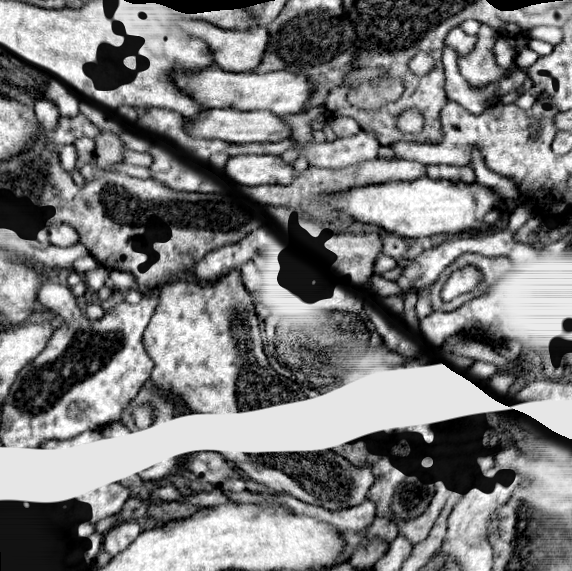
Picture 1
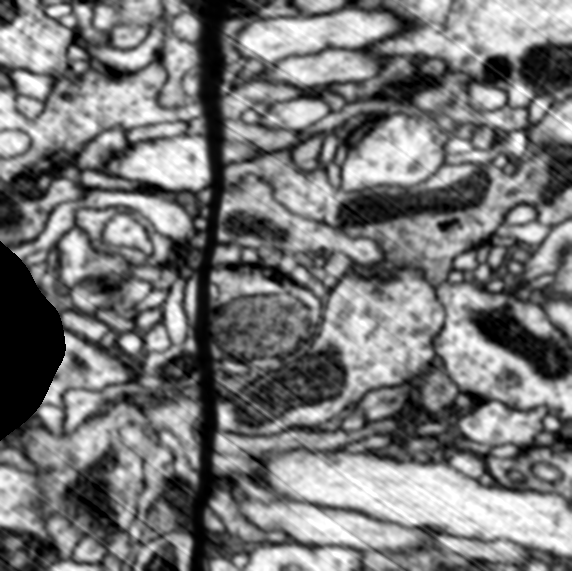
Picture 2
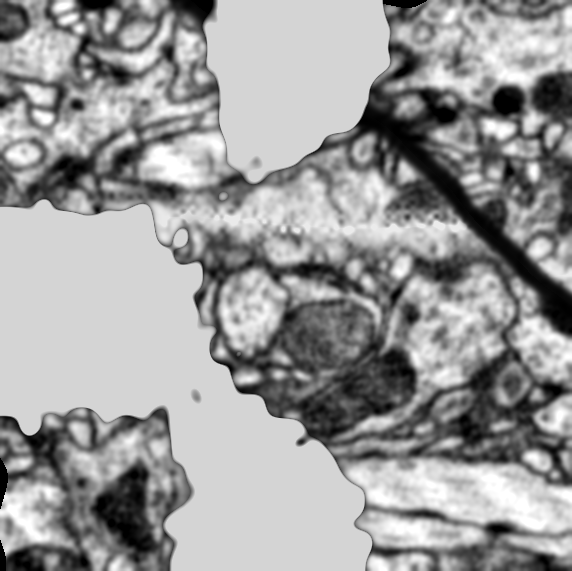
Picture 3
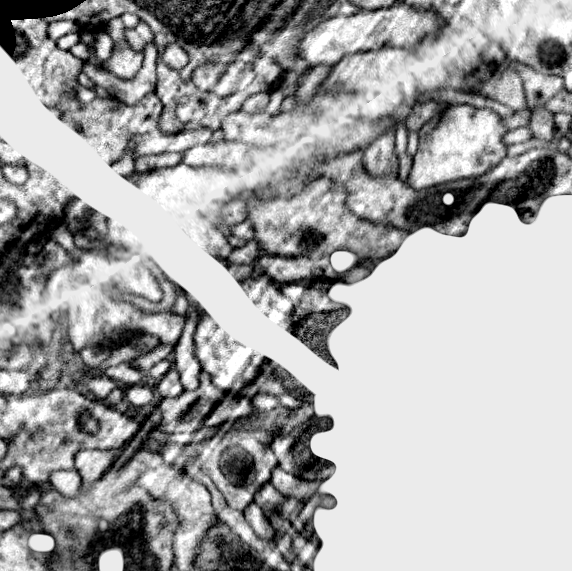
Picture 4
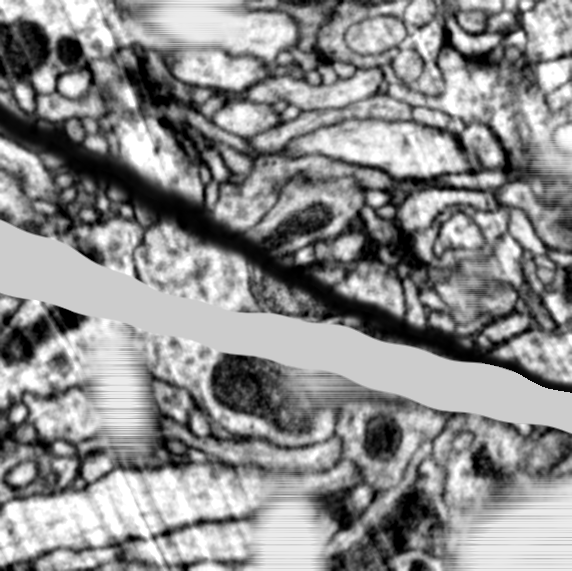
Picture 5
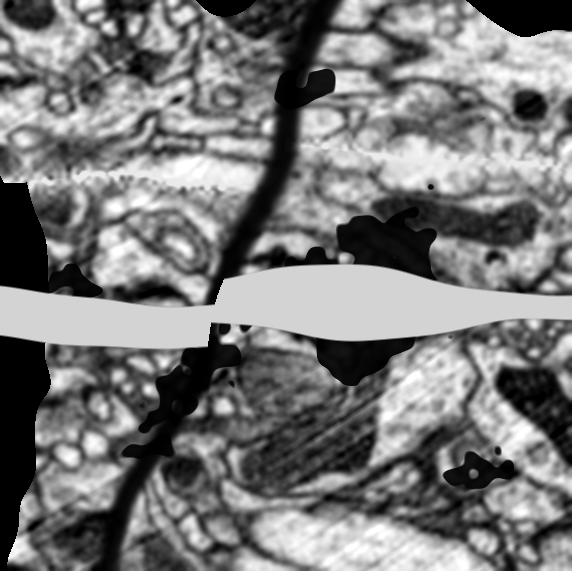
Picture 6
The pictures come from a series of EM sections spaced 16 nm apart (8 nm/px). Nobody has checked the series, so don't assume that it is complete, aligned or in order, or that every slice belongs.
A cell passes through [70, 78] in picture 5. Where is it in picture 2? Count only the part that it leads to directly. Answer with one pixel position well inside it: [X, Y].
[485, 99]

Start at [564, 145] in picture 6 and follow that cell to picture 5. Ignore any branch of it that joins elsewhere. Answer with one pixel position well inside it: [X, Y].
[24, 98]

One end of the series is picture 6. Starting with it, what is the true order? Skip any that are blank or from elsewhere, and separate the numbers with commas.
6, 1, 4, 3, 2, 5

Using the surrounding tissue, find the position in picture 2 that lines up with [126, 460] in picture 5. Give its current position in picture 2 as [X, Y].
[435, 457]

